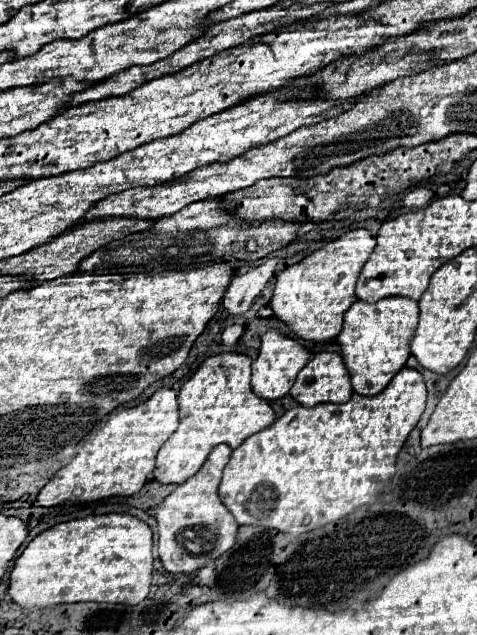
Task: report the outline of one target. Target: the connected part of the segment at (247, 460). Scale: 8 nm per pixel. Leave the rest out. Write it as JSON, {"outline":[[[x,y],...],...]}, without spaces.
{"outline":[[[404,367],[392,381],[390,385],[374,395],[374,397],[364,397],[364,395],[358,395],[354,393],[350,397],[348,403],[320,403],[316,407],[302,407],[302,405],[296,405],[292,409],[288,409],[282,417],[278,417],[270,427],[254,433],[252,437],[248,437],[238,449],[232,451],[232,457],[224,469],[224,479],[220,483],[220,489],[218,489],[218,495],[222,499],[222,503],[226,505],[226,509],[236,517],[236,521],[240,525],[262,525],[262,527],[272,527],[272,529],[278,529],[282,533],[288,533],[292,537],[298,537],[302,533],[308,533],[316,527],[324,527],[328,523],[334,523],[346,515],[350,515],[356,507],[362,507],[366,503],[372,503],[378,493],[382,491],[382,487],[392,479],[394,475],[394,465],[396,465],[396,457],[398,457],[398,451],[402,449],[408,433],[416,427],[416,423],[420,421],[420,415],[424,413],[424,407],[426,407],[426,385],[424,385],[424,377],[416,371],[416,369],[410,369],[410,367]]]}

